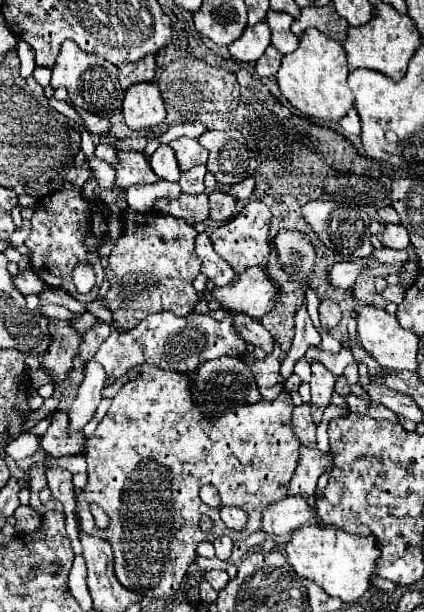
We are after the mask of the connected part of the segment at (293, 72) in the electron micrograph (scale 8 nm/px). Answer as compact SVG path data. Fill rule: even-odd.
M316 28L304 30L304 34L300 36L300 46L292 54L286 54L282 58L280 70L276 74L280 92L294 108L320 120L332 120L332 122L344 118L346 112L354 106L354 94L350 92L346 78L348 78L348 64L342 44L324 36Z

